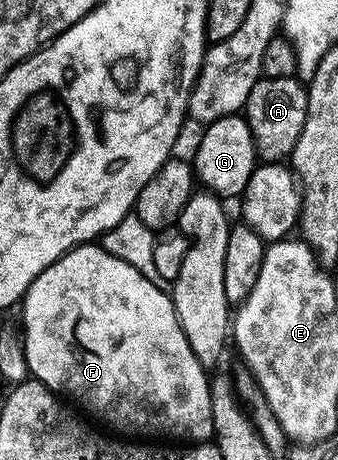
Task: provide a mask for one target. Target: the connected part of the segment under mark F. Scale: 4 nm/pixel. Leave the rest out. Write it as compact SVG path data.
M82 244L79 246L74 246L72 250L67 251L63 257L55 260L43 272L39 272L39 276L35 276L35 280L32 284L30 284L29 290L26 291L23 301L20 303L19 311L21 310L21 322L23 325L25 325L25 332L23 328L23 347L25 351L26 364L28 366L28 373L32 375L32 377L36 379L36 381L42 382L48 390L52 390L58 395L68 396L70 399L78 398L78 400L81 401L82 404L85 405L86 408L89 409L95 417L102 418L102 420L105 421L107 425L114 426L114 428L117 430L126 430L126 432L129 433L126 435L149 436L145 434L170 434L170 436L173 438L181 438L173 440L212 439L214 437L213 413L211 412L211 396L209 395L209 387L211 385L211 382L208 377L205 379L205 374L207 374L206 367L203 367L199 364L199 360L195 356L195 352L191 352L191 344L187 344L187 336L183 336L183 328L181 327L181 325L179 324L179 320L177 319L177 313L175 312L175 308L173 307L172 297L170 297L170 295L166 293L166 291L164 294L164 292L160 289L162 289L162 287L158 285L158 283L147 280L147 276L143 276L135 268L131 268L131 264L127 264L122 260L122 258L116 258L111 254L111 252L107 252L106 250L104 250L104 248L100 246L100 244Z

